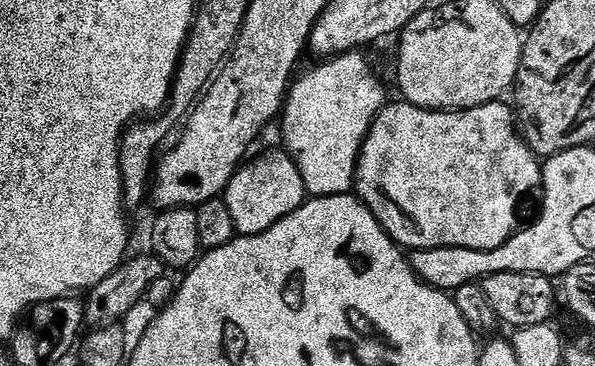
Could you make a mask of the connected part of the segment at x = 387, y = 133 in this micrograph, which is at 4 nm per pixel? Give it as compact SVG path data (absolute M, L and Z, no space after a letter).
M404 100L390 101L381 107L375 116L371 128L361 145L357 157L357 172L355 175L355 193L366 208L379 220L379 224L393 238L398 246L406 251L422 250L423 248L475 248L476 250L494 250L502 246L506 240L513 237L518 229L517 205L524 194L540 187L543 182L543 166L536 154L530 150L524 137L519 133L515 114L504 105L504 101L488 102L470 110L424 110Z

